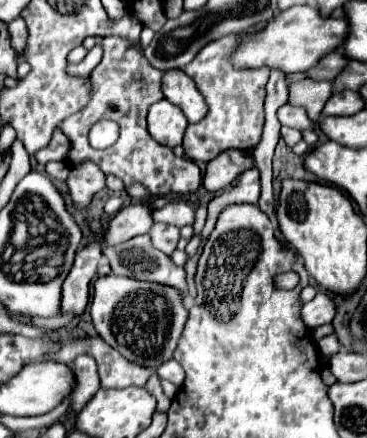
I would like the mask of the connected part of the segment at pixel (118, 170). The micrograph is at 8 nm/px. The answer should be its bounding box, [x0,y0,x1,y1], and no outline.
[59,36,201,196]

